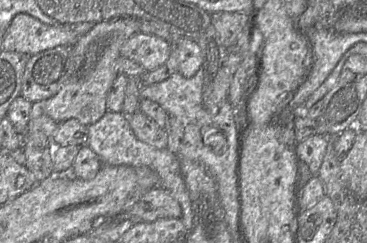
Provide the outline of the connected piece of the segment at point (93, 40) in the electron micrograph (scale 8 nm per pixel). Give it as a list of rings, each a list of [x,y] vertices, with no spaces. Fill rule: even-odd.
[[[119,17],[116,19],[111,19],[111,20],[101,21],[101,22],[95,23],[93,25],[93,27],[88,32],[79,36],[77,42],[74,45],[70,46],[68,79],[65,81],[65,83],[63,84],[61,89],[58,91],[58,93],[56,93],[54,96],[52,96],[48,99],[32,103],[30,119],[29,119],[29,122],[27,124],[26,132],[23,136],[21,136],[22,137],[22,145],[23,145],[23,139],[29,139],[29,142],[33,143],[34,146],[36,146],[37,140],[51,141],[52,137],[53,137],[54,133],[56,132],[56,130],[58,129],[58,127],[63,122],[65,122],[69,119],[77,119],[81,124],[88,127],[89,125],[96,123],[105,114],[105,112],[107,111],[107,107],[106,107],[107,94],[108,94],[108,91],[110,90],[115,78],[117,77],[116,62],[119,59],[119,57],[121,56],[120,48],[127,39],[129,39],[132,35],[140,32],[140,23],[141,23],[141,21],[137,18]]]

